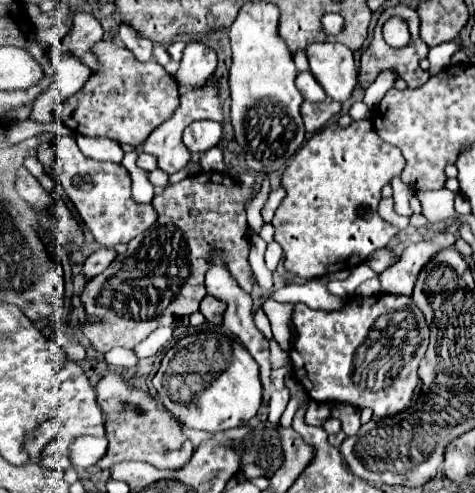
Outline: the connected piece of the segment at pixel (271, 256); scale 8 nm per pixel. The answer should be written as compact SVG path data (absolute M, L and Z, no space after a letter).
M276 243L268 245L268 249L266 249L266 267L270 271L276 271L276 267L278 267L280 261L282 261L282 247L276 245Z

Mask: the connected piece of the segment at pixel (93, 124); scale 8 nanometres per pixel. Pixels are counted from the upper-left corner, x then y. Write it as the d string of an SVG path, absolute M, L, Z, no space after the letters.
M98 41L94 53L100 69L92 73L90 81L58 109L58 119L74 133L88 137L108 137L118 143L140 149L142 141L166 121L180 105L178 83L156 61L136 61L126 47L116 47L110 41Z

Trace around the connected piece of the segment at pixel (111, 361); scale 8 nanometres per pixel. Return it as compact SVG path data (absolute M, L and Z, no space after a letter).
M114 347L114 349L110 349L110 351L104 355L104 359L106 359L108 365L112 365L112 367L124 367L124 369L134 367L134 363L138 361L136 355L134 355L130 349L124 349L124 347Z

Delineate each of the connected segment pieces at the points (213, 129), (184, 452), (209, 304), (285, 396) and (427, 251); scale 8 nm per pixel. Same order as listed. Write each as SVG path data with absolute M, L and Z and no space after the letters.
M194 121L184 129L184 145L192 155L212 149L222 137L222 125L216 121Z
M132 389L132 393L124 393L118 399L104 401L102 409L108 417L106 437L110 445L108 453L98 463L100 469L110 469L120 461L150 461L150 465L156 465L158 469L182 469L190 461L194 453L192 443L184 437L182 427L170 413L162 413L156 409L156 401L148 393Z
M206 295L200 303L199 311L210 321L210 323L222 323L222 313L224 313L226 305L222 301L218 301L212 295Z
M286 387L280 389L280 391L276 391L276 393L272 393L272 397L268 401L268 419L272 423L280 421L280 415L284 413L284 409L288 405L288 399L290 399L290 391Z
M440 233L438 237L432 237L430 241L408 245L404 253L398 257L398 261L378 275L380 291L412 295L412 287L414 287L418 271L432 259L432 255L436 255L438 249L454 245L454 241L456 237L452 233Z

